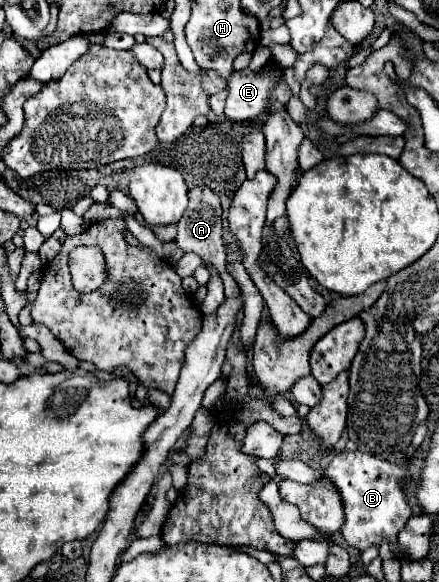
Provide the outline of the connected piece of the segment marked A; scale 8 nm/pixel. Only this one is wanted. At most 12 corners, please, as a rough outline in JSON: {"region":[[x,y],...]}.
{"region":[[190,190],[176,244],[214,264],[226,296],[238,294],[226,272],[220,198]]}

